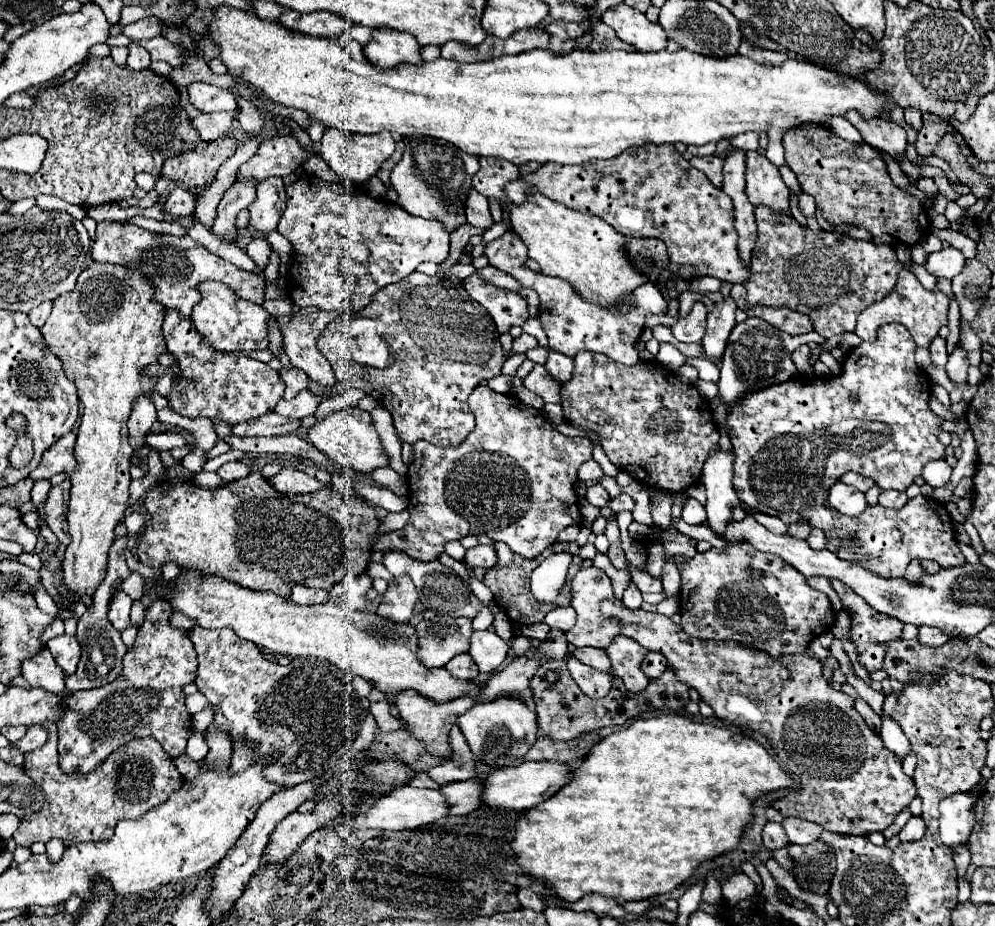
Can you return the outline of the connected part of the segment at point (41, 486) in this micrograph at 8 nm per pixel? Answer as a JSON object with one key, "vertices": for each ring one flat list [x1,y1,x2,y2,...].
{"vertices":[[43,479,43,481,35,481,35,485,33,485,33,489,31,489,31,503,37,507,37,513,39,513,41,519,43,519,41,509,43,509,43,503,47,501,49,489,51,489,51,483,45,481,45,479]]}

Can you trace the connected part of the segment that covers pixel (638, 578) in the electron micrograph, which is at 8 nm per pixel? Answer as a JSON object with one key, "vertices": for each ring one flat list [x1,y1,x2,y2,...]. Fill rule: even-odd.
{"vertices":[[629,565,629,571,631,571,631,577,633,577,633,583,639,587,641,593,661,593,661,581,653,579,645,569,635,569]]}

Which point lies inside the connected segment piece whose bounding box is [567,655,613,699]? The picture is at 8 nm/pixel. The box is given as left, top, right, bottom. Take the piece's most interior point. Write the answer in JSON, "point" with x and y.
{"point":[596,684]}

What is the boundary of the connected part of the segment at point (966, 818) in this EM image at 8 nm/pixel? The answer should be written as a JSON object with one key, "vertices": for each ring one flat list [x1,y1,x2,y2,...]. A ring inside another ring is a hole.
{"vertices":[[955,793,939,803,939,831,947,847,967,843,975,825,975,795]]}

